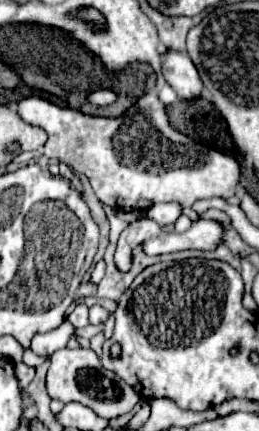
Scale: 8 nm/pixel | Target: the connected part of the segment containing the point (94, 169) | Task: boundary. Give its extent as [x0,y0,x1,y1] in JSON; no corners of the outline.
[18,94,240,210]

